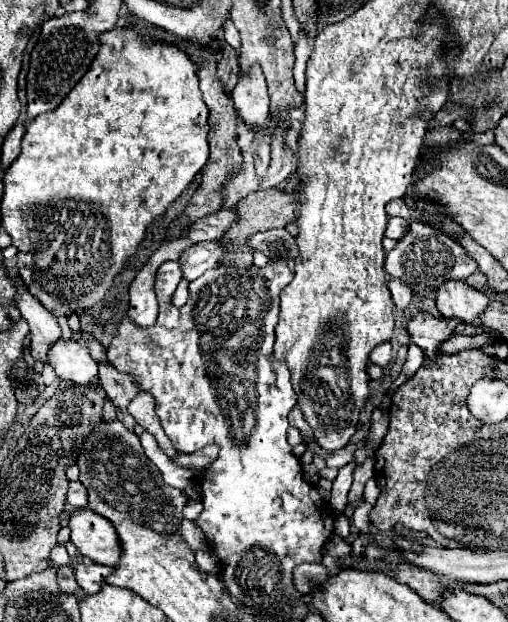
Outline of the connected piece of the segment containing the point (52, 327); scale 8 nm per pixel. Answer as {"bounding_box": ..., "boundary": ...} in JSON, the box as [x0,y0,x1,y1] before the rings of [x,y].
{"bounding_box":[16,288,62,364],"boundary":[[[20,288],[16,308],[20,310],[20,314],[24,316],[24,320],[30,326],[30,340],[32,340],[30,354],[32,354],[32,358],[42,364],[48,364],[50,348],[62,338],[62,330],[60,330],[58,322],[24,288]]]}

